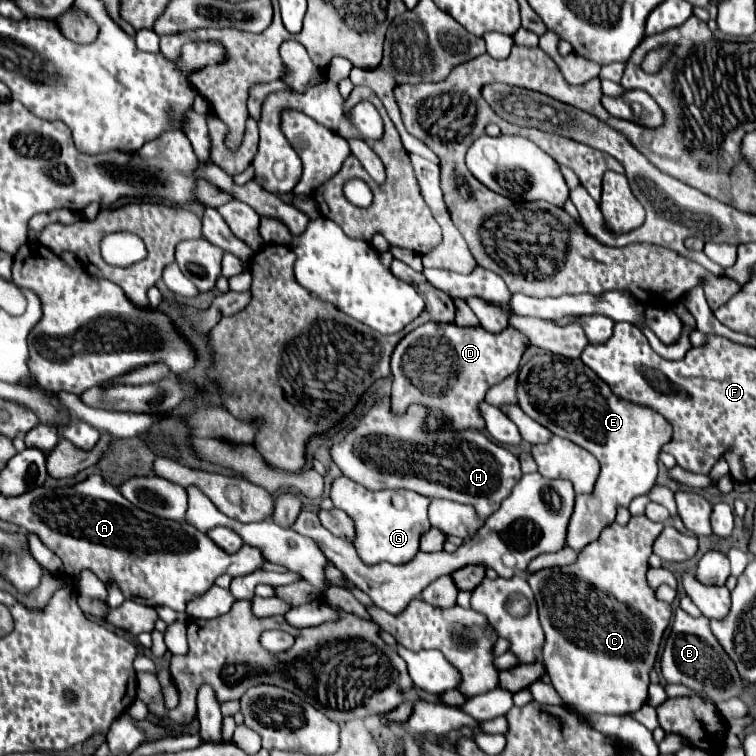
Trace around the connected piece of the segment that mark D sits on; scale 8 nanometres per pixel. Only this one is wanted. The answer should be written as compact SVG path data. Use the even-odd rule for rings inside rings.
M424 323L410 331L394 349L392 369L392 411L404 413L408 405L422 403L430 407L430 427L446 429L484 429L484 419L478 411L478 403L484 401L486 391L512 375L524 351L530 347L530 339L514 327L506 327L500 333L484 331L484 327L458 327L454 323Z

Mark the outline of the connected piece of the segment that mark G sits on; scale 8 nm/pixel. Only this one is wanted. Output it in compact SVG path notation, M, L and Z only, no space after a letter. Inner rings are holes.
M338 477L332 481L330 499L334 507L346 511L356 523L356 551L364 563L408 563L420 551L420 537L430 529L428 505L430 499L414 491L370 491L360 483Z

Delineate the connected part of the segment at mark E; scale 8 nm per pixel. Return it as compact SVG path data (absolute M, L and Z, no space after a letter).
M538 351L520 365L516 397L528 417L548 427L554 435L584 447L600 461L602 471L594 493L576 495L574 515L568 525L568 547L580 551L614 521L616 507L628 507L634 497L646 495L654 487L658 455L662 445L672 439L672 425L660 413L614 395L582 359L548 351Z

